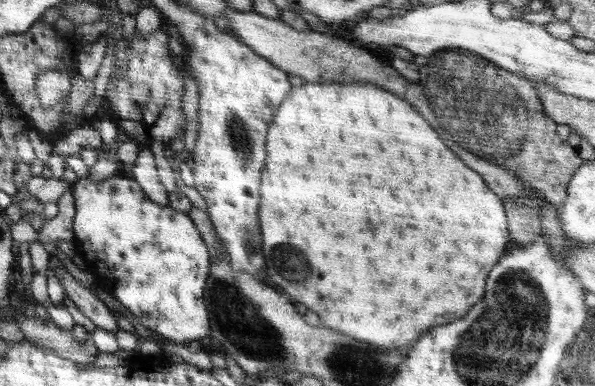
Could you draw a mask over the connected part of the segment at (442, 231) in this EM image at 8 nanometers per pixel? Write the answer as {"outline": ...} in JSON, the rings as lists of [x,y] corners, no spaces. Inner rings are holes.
{"outline":[[[305,82],[304,87],[292,87],[288,97],[278,107],[278,113],[266,137],[266,165],[260,183],[260,229],[264,241],[265,269],[275,287],[284,289],[290,301],[303,303],[308,310],[319,315],[322,326],[340,331],[365,343],[384,349],[398,349],[416,341],[432,327],[452,323],[466,315],[466,311],[484,297],[484,283],[490,269],[498,263],[502,253],[511,246],[507,215],[503,201],[496,195],[479,173],[466,167],[440,139],[438,133],[414,111],[408,101],[378,89],[374,84],[320,85]]]}

